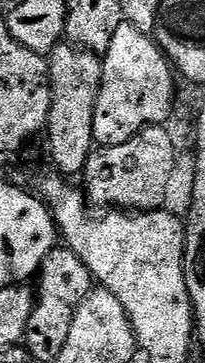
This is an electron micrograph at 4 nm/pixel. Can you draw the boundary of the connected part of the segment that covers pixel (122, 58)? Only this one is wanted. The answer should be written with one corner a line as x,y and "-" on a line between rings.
124,20
117,32
113,32
113,44
109,44
102,60
103,83
93,112
96,147
125,144
125,140
146,126
158,126
168,121
166,118
175,106
177,74
151,34
143,34

